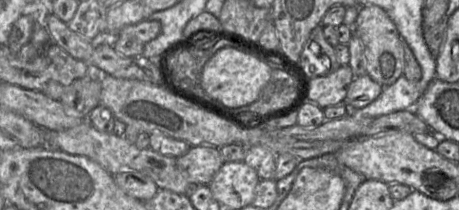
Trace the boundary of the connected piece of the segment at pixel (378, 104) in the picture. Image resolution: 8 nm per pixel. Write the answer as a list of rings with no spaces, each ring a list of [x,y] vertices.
[[[401,75],[393,84],[384,86],[373,102],[358,110],[351,110],[353,117],[376,118],[395,111],[413,109],[420,99],[418,83]]]

